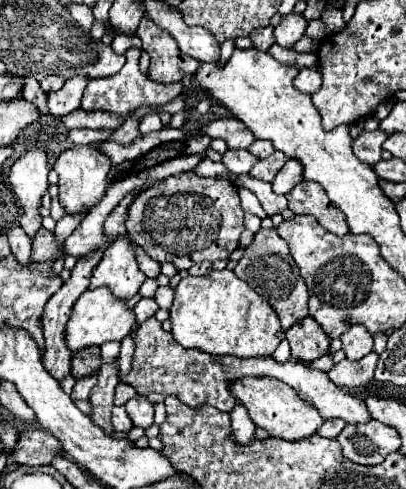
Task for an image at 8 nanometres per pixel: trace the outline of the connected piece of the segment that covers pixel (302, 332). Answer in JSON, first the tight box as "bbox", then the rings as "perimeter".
{"bbox":[285,316,331,364],"perimeter":[[[311,316],[293,324],[285,332],[285,336],[291,344],[291,356],[295,360],[309,364],[309,362],[313,362],[313,360],[317,360],[329,352],[331,340],[325,336],[323,328]]]}

